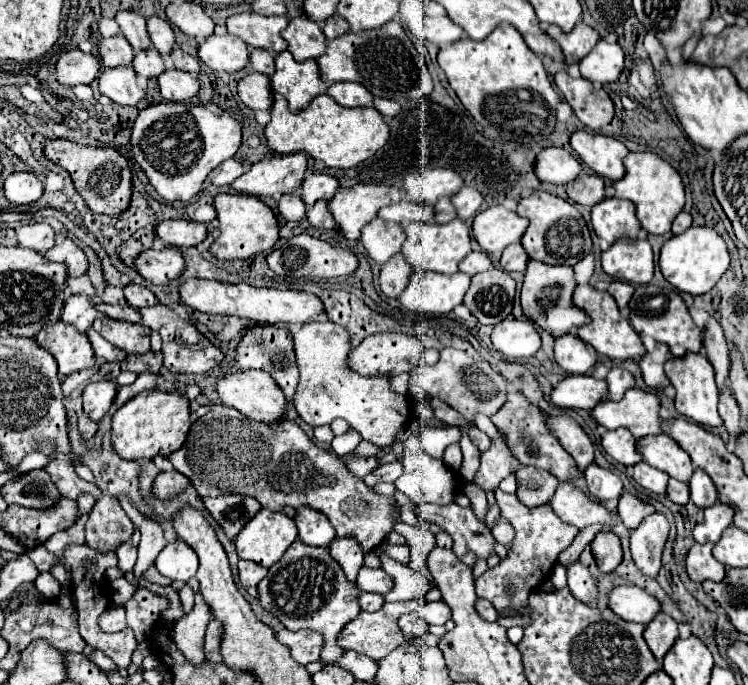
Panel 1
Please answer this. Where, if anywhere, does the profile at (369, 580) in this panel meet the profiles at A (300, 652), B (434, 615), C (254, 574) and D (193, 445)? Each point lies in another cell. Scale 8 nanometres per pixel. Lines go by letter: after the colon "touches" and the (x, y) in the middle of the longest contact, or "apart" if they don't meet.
A: apart
B: apart
C: apart
D: touches (357, 575)

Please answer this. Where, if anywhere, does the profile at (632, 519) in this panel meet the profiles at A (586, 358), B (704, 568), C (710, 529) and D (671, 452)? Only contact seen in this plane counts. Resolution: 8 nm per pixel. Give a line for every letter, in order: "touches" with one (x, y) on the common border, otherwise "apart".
A: apart
B: apart
C: apart
D: apart

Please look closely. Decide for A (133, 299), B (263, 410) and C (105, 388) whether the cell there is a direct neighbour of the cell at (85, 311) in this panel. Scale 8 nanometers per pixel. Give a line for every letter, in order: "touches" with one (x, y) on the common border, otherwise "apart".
A: apart
B: apart
C: apart

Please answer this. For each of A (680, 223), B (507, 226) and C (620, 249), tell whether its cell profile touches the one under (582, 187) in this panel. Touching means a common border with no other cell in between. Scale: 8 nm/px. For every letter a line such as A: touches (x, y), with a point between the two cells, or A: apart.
A: apart
B: apart
C: apart

